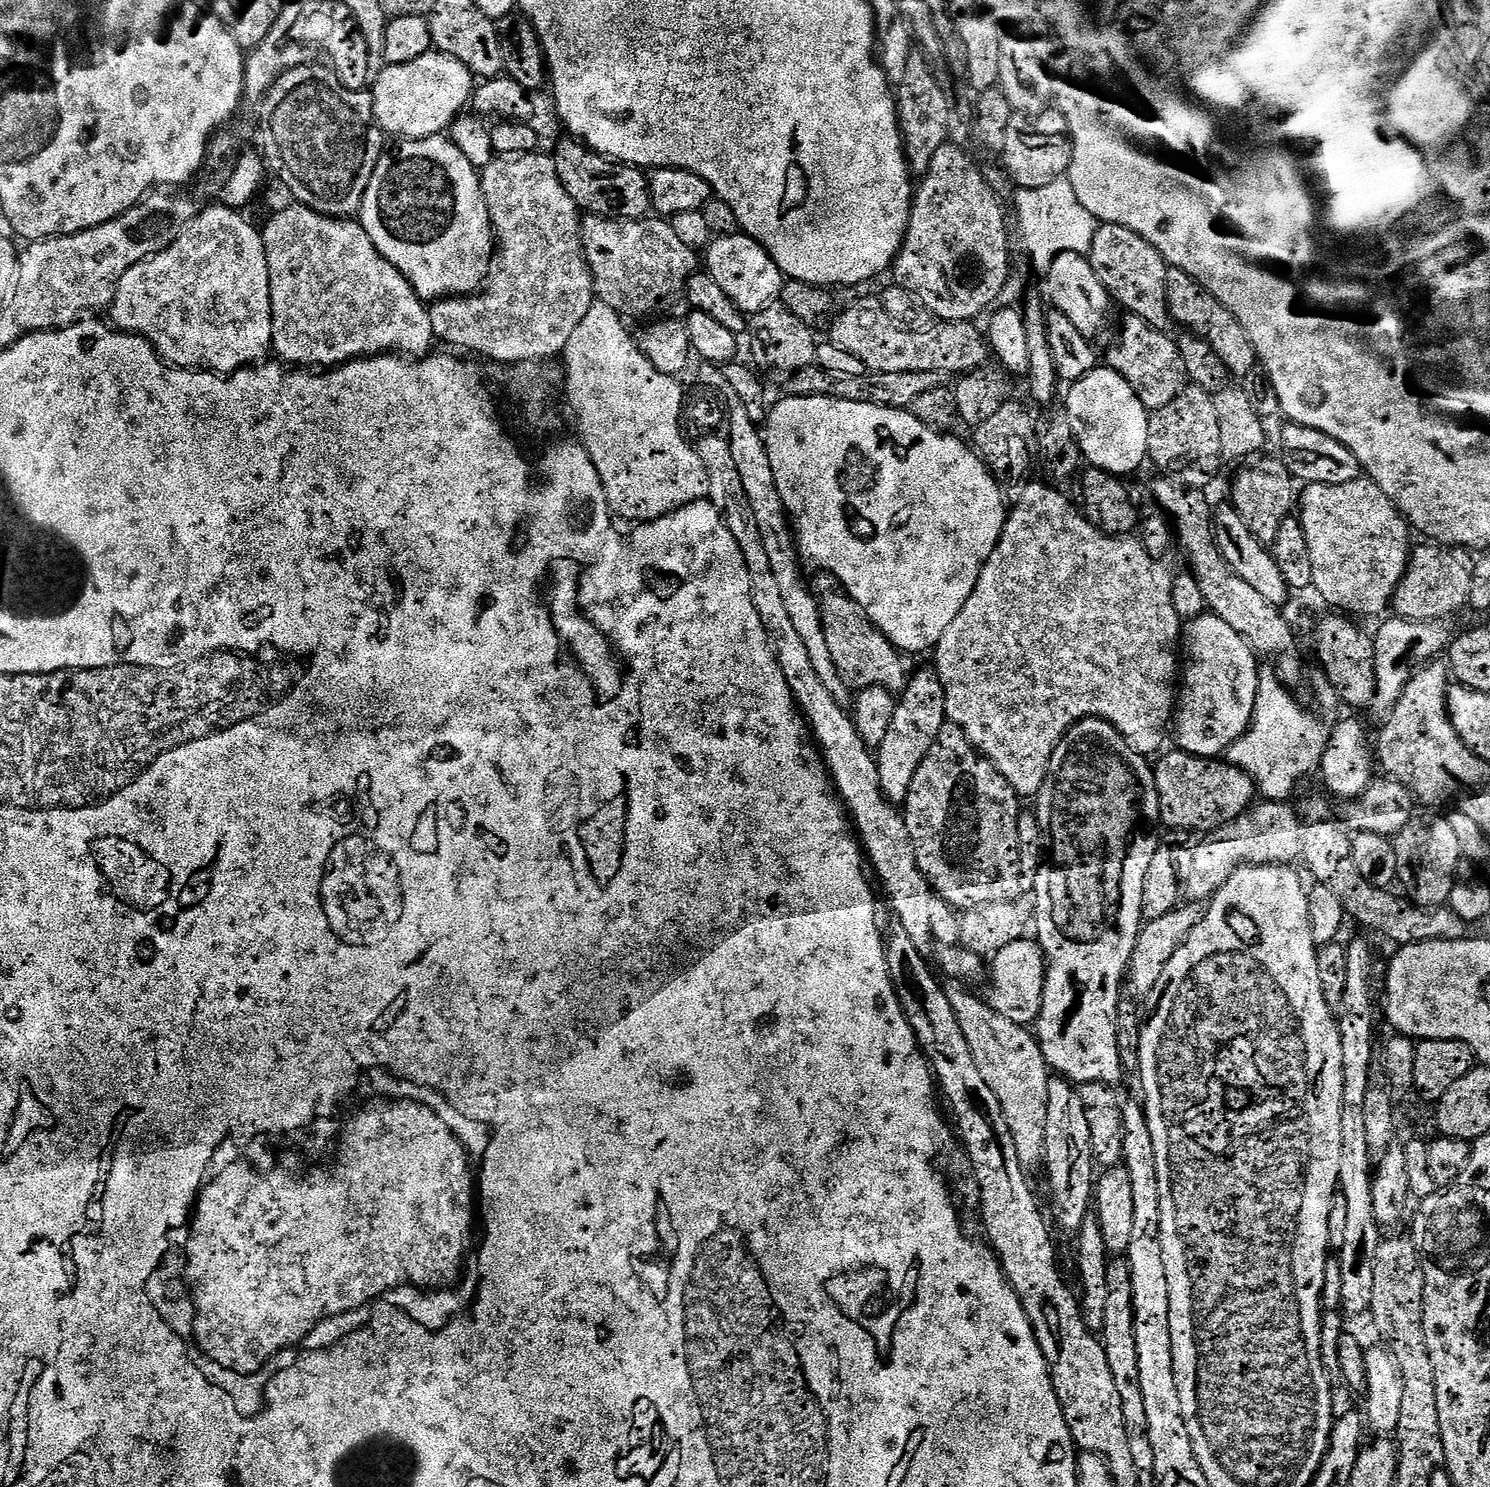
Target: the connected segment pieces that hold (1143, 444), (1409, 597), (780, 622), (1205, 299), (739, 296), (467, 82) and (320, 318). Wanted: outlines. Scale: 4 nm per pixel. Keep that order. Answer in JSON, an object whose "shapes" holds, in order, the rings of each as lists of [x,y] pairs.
{"shapes":[[[[1097,366],[1081,380],[1072,382],[1067,390],[1064,408],[1072,415],[1072,436],[1080,447],[1083,459],[1091,467],[1101,468],[1117,478],[1125,478],[1146,464],[1149,459],[1147,424],[1150,412],[1122,374],[1107,366]]],[[[1424,542],[1421,548],[1413,547],[1408,557],[1408,569],[1405,570],[1400,584],[1396,587],[1396,593],[1392,596],[1391,611],[1401,620],[1413,620],[1414,622],[1443,621],[1448,615],[1460,612],[1469,607],[1474,583],[1469,565],[1463,564],[1451,551],[1440,546],[1433,546]]],[[[708,388],[689,391],[680,410],[680,419],[685,440],[691,444],[698,458],[702,458],[702,466],[706,466],[707,499],[723,516],[724,525],[728,527],[734,542],[742,550],[742,558],[750,574],[750,594],[754,598],[754,610],[762,620],[762,626],[768,635],[768,643],[771,644],[772,653],[776,655],[778,666],[790,686],[796,707],[804,717],[811,735],[813,732],[817,742],[820,743],[818,751],[854,825],[867,863],[874,876],[876,871],[876,876],[880,879],[889,902],[892,903],[892,912],[896,915],[895,923],[906,932],[918,951],[928,954],[931,948],[934,948],[930,930],[930,902],[934,898],[933,888],[928,884],[915,860],[912,837],[906,830],[903,815],[882,794],[875,755],[858,738],[851,715],[847,711],[844,713],[845,709],[832,697],[830,690],[822,686],[822,678],[814,674],[814,666],[810,666],[810,654],[806,654],[806,646],[802,643],[802,638],[798,638],[794,622],[790,622],[786,602],[782,602],[782,593],[779,592],[778,582],[770,570],[766,550],[758,538],[758,528],[754,526],[754,518],[748,509],[741,479],[738,478],[738,470],[730,454],[723,399],[717,393],[715,396]]],[[[1169,267],[1168,285],[1166,286],[1166,302],[1168,314],[1189,333],[1195,334],[1201,340],[1207,340],[1214,354],[1218,356],[1224,367],[1233,377],[1244,376],[1253,367],[1257,367],[1256,352],[1250,346],[1250,340],[1241,330],[1240,323],[1232,317],[1231,312],[1224,308],[1208,292],[1204,291],[1195,280],[1191,280],[1185,272]]],[[[737,234],[718,236],[711,242],[713,244],[708,248],[706,271],[714,278],[722,294],[730,298],[730,302],[739,312],[753,314],[761,311],[768,304],[777,303],[786,283],[786,277],[779,266],[772,261],[772,256],[757,240],[747,234]]],[[[431,50],[404,65],[389,64],[382,68],[370,91],[376,125],[389,137],[400,136],[396,138],[401,141],[425,140],[447,133],[465,111],[463,108],[469,107],[474,75],[462,62],[442,52]]],[[[295,202],[289,203],[289,208],[284,208],[281,212],[276,212],[268,220],[268,225],[263,225],[262,235],[264,237],[264,245],[266,246],[266,266],[270,266],[270,306],[272,307],[272,352],[275,353],[285,365],[288,366],[303,366],[308,370],[331,370],[341,364],[348,364],[351,360],[363,360],[366,356],[383,356],[385,354],[399,354],[405,358],[423,358],[433,351],[434,337],[432,327],[430,326],[430,314],[428,313],[429,305],[420,299],[420,295],[415,292],[410,286],[408,279],[402,275],[398,269],[390,262],[386,262],[386,258],[382,258],[382,254],[378,254],[378,250],[374,246],[374,242],[370,242],[370,234],[366,234],[366,230],[352,218],[337,218],[335,216],[323,216],[313,210],[307,208],[304,204]]]]}

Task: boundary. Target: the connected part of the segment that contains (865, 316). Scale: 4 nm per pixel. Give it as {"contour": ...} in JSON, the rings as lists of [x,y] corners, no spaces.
{"contour":[[[876,298],[852,304],[843,312],[844,309],[831,321],[827,339],[838,350],[845,351],[856,364],[865,364],[868,372],[964,374],[985,365],[987,358],[990,358],[985,333],[981,329],[979,332],[972,322],[940,322],[928,331],[908,333],[891,320],[890,314]]]}

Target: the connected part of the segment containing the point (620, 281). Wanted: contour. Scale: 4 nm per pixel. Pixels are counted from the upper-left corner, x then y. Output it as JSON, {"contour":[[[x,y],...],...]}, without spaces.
{"contour":[[[585,215],[580,222],[580,245],[584,251],[584,261],[592,275],[592,290],[595,299],[610,306],[622,318],[644,320],[647,316],[659,317],[659,312],[668,314],[676,303],[681,303],[684,287],[688,279],[698,271],[696,252],[684,245],[684,240],[671,228],[664,218],[641,220],[604,219],[600,216]]]}

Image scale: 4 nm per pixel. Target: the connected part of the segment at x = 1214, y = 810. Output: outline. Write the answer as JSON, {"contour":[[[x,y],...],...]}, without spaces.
{"contour":[[[1179,750],[1171,751],[1163,753],[1153,767],[1156,794],[1159,797],[1159,821],[1163,827],[1209,834],[1232,823],[1253,807],[1258,789],[1255,780],[1240,768],[1229,764],[1218,768],[1207,759],[1190,756]]]}

